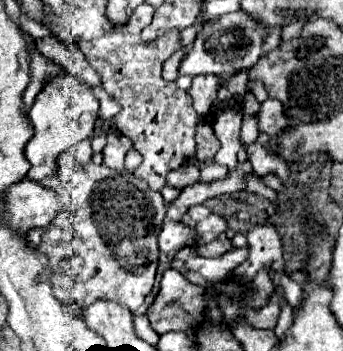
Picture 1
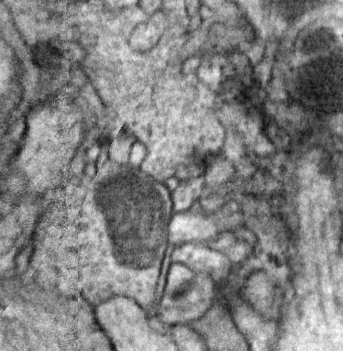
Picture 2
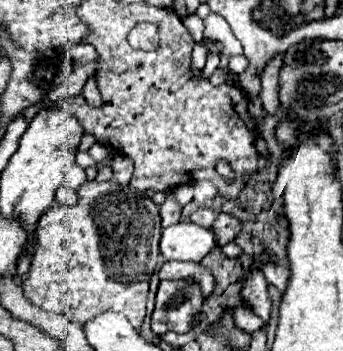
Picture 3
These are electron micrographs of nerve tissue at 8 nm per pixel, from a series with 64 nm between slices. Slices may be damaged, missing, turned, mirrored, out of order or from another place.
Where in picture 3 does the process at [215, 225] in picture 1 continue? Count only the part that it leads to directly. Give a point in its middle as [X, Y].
[226, 229]

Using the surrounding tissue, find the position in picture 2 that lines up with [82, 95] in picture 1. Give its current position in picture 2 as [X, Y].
[76, 103]

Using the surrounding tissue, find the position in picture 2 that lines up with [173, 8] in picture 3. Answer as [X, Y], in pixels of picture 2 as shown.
[172, 9]

